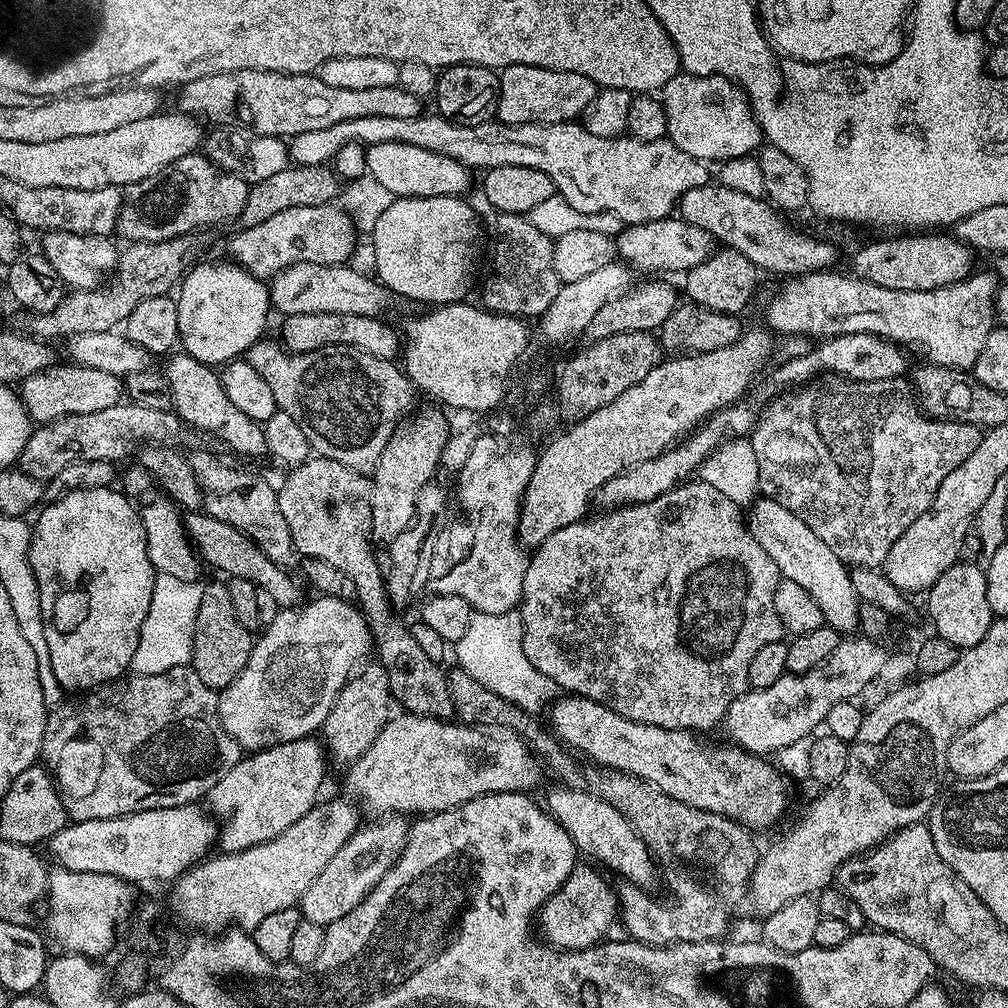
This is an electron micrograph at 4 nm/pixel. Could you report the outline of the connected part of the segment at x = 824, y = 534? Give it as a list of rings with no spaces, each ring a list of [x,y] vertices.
[[[828,374],[807,386],[800,386],[777,396],[780,397],[770,401],[765,412],[759,413],[756,427],[750,433],[754,458],[758,458],[759,491],[767,499],[776,500],[782,506],[786,506],[786,510],[798,514],[798,518],[802,518],[802,522],[806,522],[806,526],[810,526],[810,530],[814,530],[814,534],[818,534],[818,538],[822,538],[822,542],[826,542],[826,546],[830,546],[830,550],[838,554],[842,563],[858,568],[880,568],[883,565],[885,558],[890,554],[890,546],[894,546],[894,542],[898,542],[898,538],[906,534],[906,526],[910,526],[910,522],[914,522],[918,514],[926,514],[926,510],[934,502],[934,494],[938,494],[938,486],[942,486],[942,478],[946,478],[946,474],[950,474],[954,466],[962,466],[962,462],[966,462],[966,458],[974,454],[982,435],[977,425],[964,424],[960,420],[951,418],[934,420],[930,416],[925,416],[914,403],[909,385],[900,378],[860,382],[848,380],[844,376]]]

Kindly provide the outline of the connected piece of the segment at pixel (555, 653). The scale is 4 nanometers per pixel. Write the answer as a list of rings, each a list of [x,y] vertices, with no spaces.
[[[699,478],[693,480],[693,484],[681,483],[650,502],[604,510],[599,513],[601,516],[593,515],[562,530],[554,530],[554,534],[540,544],[536,554],[540,556],[533,555],[529,559],[522,586],[524,599],[518,605],[526,658],[530,658],[530,662],[534,662],[534,666],[542,670],[546,678],[553,680],[557,689],[574,696],[585,696],[622,714],[622,718],[670,730],[700,730],[696,728],[712,728],[715,724],[717,727],[727,714],[728,707],[742,693],[749,691],[748,675],[754,654],[758,654],[766,642],[778,642],[786,636],[778,610],[774,610],[774,592],[782,579],[778,566],[774,566],[774,562],[770,562],[770,554],[766,554],[766,550],[754,542],[754,534],[750,534],[741,505],[726,498],[722,490],[710,486],[706,481]]]

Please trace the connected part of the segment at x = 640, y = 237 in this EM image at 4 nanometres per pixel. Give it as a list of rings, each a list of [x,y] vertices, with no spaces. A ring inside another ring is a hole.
[[[679,218],[651,220],[645,224],[630,224],[621,227],[619,230],[621,231],[620,237],[617,235],[614,240],[615,255],[637,273],[664,274],[660,272],[677,272],[677,274],[683,274],[694,266],[698,266],[714,251],[713,238],[710,234],[706,234],[706,230],[701,230],[698,226],[690,226],[690,222]]]

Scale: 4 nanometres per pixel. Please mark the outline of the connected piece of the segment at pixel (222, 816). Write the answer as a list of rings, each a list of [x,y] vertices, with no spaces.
[[[316,738],[276,742],[259,752],[241,755],[240,761],[209,790],[206,797],[211,815],[220,823],[219,851],[241,852],[250,846],[268,844],[278,838],[282,830],[290,830],[290,826],[294,826],[294,822],[321,799],[324,760],[326,764],[326,749]]]

